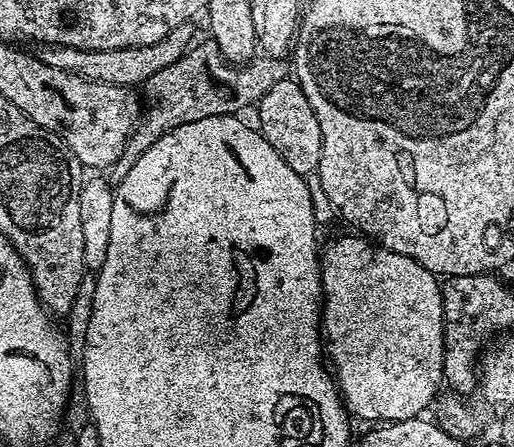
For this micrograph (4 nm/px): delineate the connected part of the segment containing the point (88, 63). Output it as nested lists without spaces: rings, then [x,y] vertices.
[[[185,23],[172,29],[168,37],[152,45],[125,47],[124,49],[76,49],[75,47],[46,45],[37,52],[36,57],[44,61],[44,65],[52,65],[52,69],[64,69],[64,73],[79,75],[93,83],[138,89],[148,81],[148,77],[152,77],[152,73],[160,73],[160,69],[168,69],[172,61],[179,59],[188,50],[195,38],[192,28],[190,23]]]

